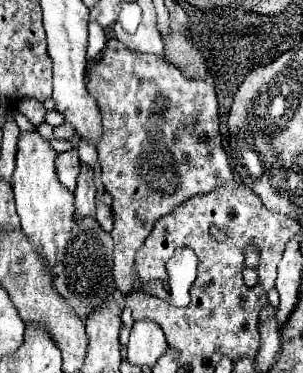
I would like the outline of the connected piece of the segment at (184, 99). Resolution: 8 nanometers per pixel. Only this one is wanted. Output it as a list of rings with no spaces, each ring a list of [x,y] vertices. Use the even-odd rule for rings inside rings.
[[[110,39],[98,61],[88,69],[88,93],[96,99],[102,121],[104,137],[98,143],[98,159],[102,165],[102,181],[106,191],[114,197],[114,281],[130,293],[138,285],[134,267],[134,253],[148,237],[154,223],[170,213],[174,207],[194,195],[216,189],[222,181],[232,181],[232,169],[228,165],[226,151],[222,149],[222,137],[218,129],[218,99],[210,81],[190,81],[182,71],[164,59],[154,55],[138,55],[122,47],[118,39]],[[148,145],[162,145],[164,153],[146,153]]]

